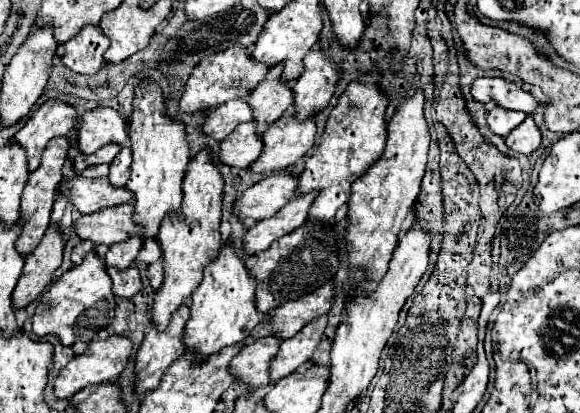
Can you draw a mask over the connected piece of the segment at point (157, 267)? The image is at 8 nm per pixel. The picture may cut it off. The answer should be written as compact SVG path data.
M161 260L149 264L149 268L147 268L147 278L149 278L151 288L157 290L157 288L161 286L161 282L163 282L163 262L161 262Z

